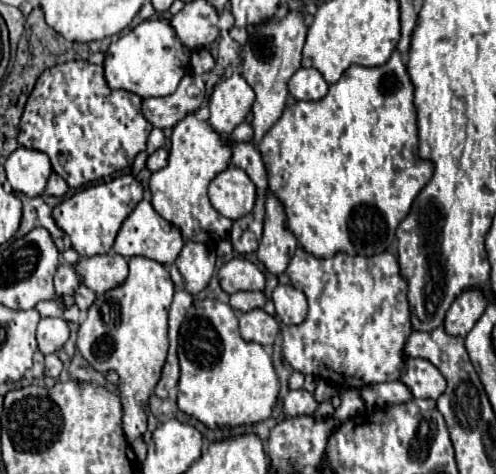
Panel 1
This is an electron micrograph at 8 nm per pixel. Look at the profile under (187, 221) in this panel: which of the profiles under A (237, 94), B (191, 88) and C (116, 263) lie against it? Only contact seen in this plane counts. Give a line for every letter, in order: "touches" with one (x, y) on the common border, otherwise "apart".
A: touches (216, 130)
B: touches (182, 118)
C: apart

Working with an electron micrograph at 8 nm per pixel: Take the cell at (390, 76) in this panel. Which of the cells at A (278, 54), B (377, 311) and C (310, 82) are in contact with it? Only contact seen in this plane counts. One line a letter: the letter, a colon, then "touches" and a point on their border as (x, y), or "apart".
A: touches (272, 125)
B: touches (342, 251)
C: touches (314, 100)

